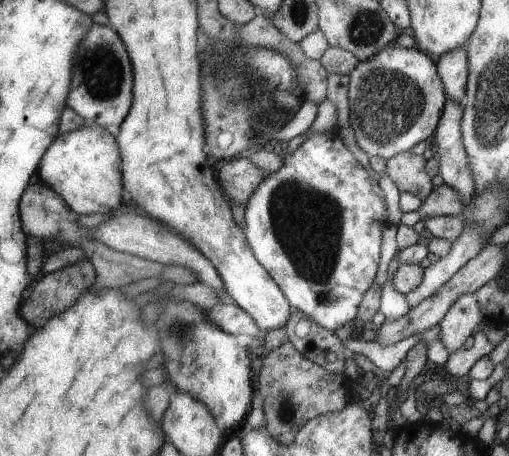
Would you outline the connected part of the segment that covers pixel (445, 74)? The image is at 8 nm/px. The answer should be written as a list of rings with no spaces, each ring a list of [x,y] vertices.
[[[460,46],[454,48],[452,51],[446,52],[445,55],[438,58],[437,64],[440,71],[440,76],[444,83],[444,88],[448,90],[450,94],[449,99],[455,99],[460,103],[465,100],[467,84],[468,84],[468,46]]]

